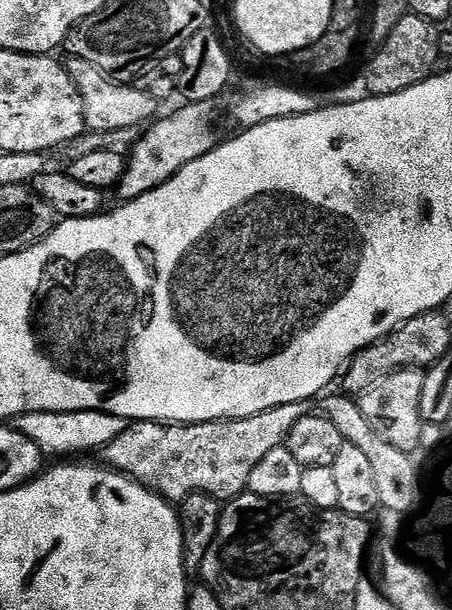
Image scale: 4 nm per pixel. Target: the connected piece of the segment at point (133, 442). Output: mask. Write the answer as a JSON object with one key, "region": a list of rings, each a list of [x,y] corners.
{"region":[[[298,401],[297,403],[285,403],[281,407],[273,407],[269,411],[261,411],[252,417],[238,417],[232,421],[206,421],[205,423],[197,423],[196,425],[177,425],[174,423],[164,423],[161,421],[137,421],[128,424],[125,431],[121,431],[121,435],[117,435],[117,439],[113,439],[113,443],[109,443],[101,450],[101,457],[104,457],[106,464],[114,469],[117,473],[124,473],[127,477],[133,478],[138,485],[144,485],[146,489],[153,493],[164,497],[166,501],[172,503],[181,503],[189,495],[194,493],[207,493],[210,497],[217,498],[220,503],[226,503],[240,497],[241,494],[248,492],[247,484],[249,483],[249,475],[257,468],[257,463],[261,463],[261,459],[265,459],[265,455],[269,455],[269,451],[284,448],[289,431],[293,431],[293,426],[301,423],[301,419],[312,416],[313,407],[311,401]]]}

